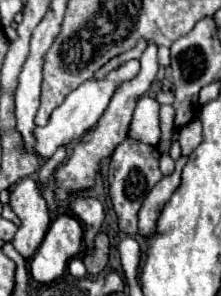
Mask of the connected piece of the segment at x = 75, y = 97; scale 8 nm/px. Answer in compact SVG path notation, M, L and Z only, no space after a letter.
M132 59L132 61L128 61L126 65L122 65L120 69L112 71L112 73L110 73L106 79L102 79L102 81L90 79L90 81L82 83L76 91L72 91L72 93L64 99L64 103L62 103L60 107L56 107L56 109L52 111L52 115L50 115L50 119L48 119L48 123L46 123L44 127L34 127L34 137L36 137L36 149L34 149L34 151L36 151L42 159L50 159L50 157L56 153L58 147L70 145L72 141L80 139L86 131L90 131L90 129L98 123L98 119L100 119L102 113L106 111L106 107L108 107L108 103L110 103L114 91L118 89L118 85L120 85L122 81L126 81L126 79L132 79L132 77L138 73L138 69L140 69L138 59Z

